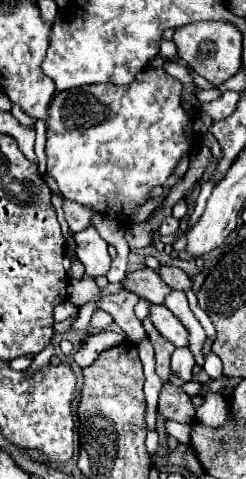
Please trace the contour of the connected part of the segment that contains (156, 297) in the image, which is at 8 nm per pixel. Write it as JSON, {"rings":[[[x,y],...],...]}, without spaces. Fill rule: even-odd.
{"rings":[[[140,269],[134,273],[128,273],[128,279],[124,279],[124,285],[134,291],[138,297],[144,297],[152,303],[164,301],[166,295],[170,295],[172,287],[162,281],[162,277],[152,269]]]}

